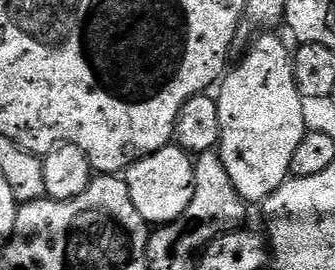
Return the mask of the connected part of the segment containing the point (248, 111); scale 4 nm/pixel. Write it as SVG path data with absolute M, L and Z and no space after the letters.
M261 33L249 47L249 52L241 59L237 68L230 70L220 80L221 92L215 98L219 105L219 125L221 126L221 142L219 154L227 169L227 177L231 177L231 185L244 197L246 204L264 204L265 199L279 185L290 178L291 157L295 153L299 141L303 141L307 130L305 124L306 100L302 99L295 73L293 72L293 56L290 48L285 48L283 40L277 33Z

